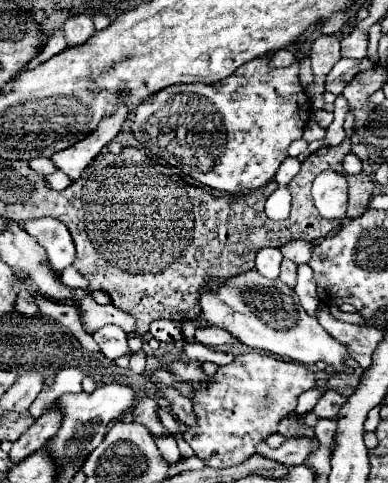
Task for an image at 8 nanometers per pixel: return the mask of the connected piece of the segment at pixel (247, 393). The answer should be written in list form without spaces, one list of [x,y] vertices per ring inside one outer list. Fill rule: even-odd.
[[[260,351],[238,355],[234,363],[218,367],[214,377],[208,377],[202,365],[190,359],[168,363],[150,353],[146,353],[146,357],[148,371],[166,369],[176,381],[192,383],[192,405],[198,423],[188,427],[182,437],[194,449],[194,455],[208,467],[234,467],[252,457],[256,453],[256,445],[278,433],[278,423],[294,413],[298,397],[316,385],[312,369],[298,362],[262,355]]]

